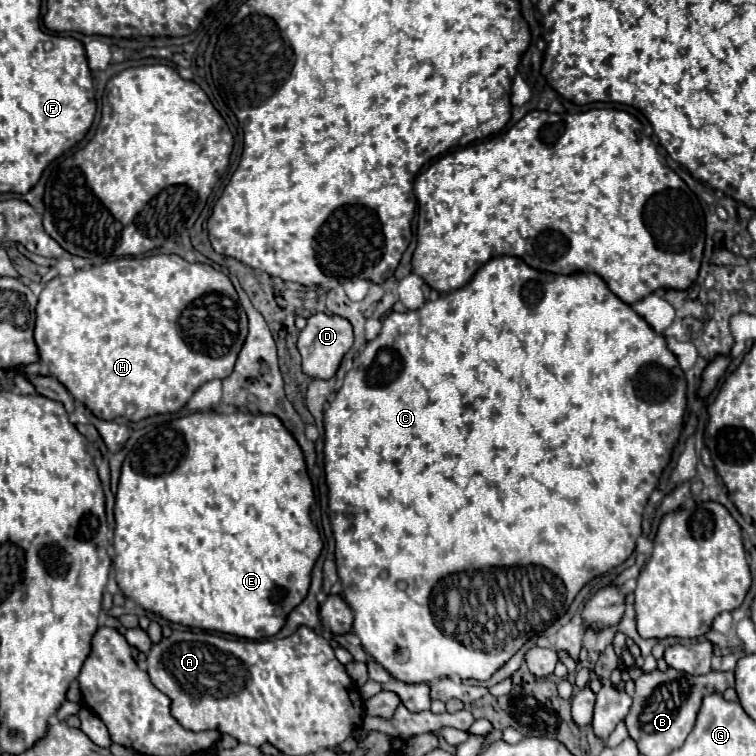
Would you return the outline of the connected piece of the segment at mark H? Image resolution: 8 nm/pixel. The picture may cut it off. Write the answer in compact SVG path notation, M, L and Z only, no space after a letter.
M154 254L144 257L119 257L118 259L110 259L92 267L92 269L78 269L74 275L68 277L54 277L52 281L48 281L38 297L38 305L36 305L36 329L34 329L34 339L40 351L40 361L50 363L50 375L56 377L72 395L76 401L84 403L98 419L118 419L118 417L126 417L130 421L140 421L146 419L150 415L160 415L160 413L174 413L178 409L182 409L188 399L192 397L192 393L204 385L210 379L222 379L228 377L234 369L236 357L242 349L242 341L246 339L248 333L248 319L246 313L238 301L238 293L232 285L232 281L212 269L206 263L188 263L182 257L175 254Z

